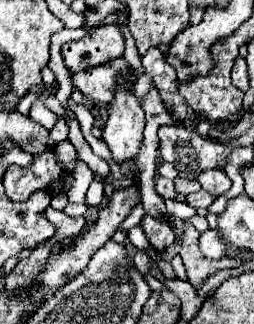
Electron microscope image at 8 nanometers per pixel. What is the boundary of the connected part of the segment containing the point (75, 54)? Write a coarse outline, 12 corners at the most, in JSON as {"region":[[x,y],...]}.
{"region":[[117,24],[63,44],[65,66],[83,70],[123,56]]}

